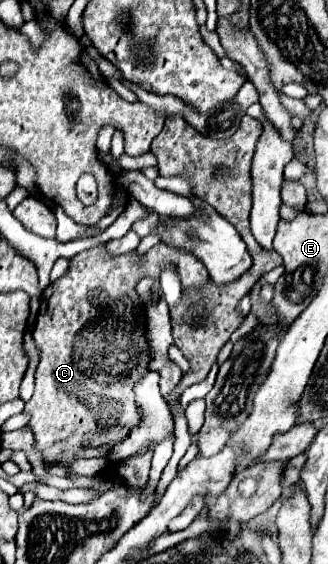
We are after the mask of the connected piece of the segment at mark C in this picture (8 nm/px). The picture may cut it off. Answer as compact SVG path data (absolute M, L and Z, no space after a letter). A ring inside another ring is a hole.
M156 244L148 254L138 256L136 252L128 252L122 256L106 254L104 246L86 250L76 254L70 260L70 270L60 280L52 282L40 296L40 310L34 328L34 340L40 348L40 364L36 370L36 390L26 404L30 412L28 426L36 436L36 446L42 452L46 462L72 462L78 448L94 444L120 444L130 430L138 424L140 414L132 400L132 388L136 380L146 374L150 362L146 330L144 330L144 314L140 308L140 298L134 290L136 282L144 276L158 278L164 264L172 262L178 268L182 288L202 288L208 282L208 272L198 258L184 250L160 250L162 244ZM136 260L142 260L142 266L134 266Z

